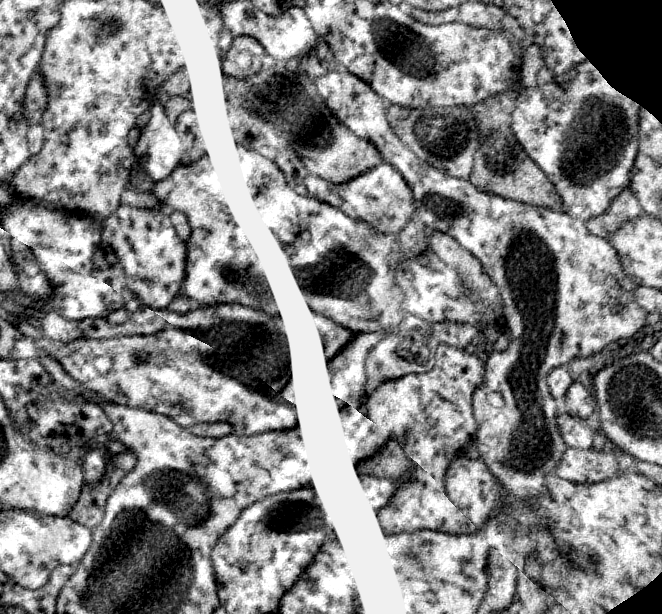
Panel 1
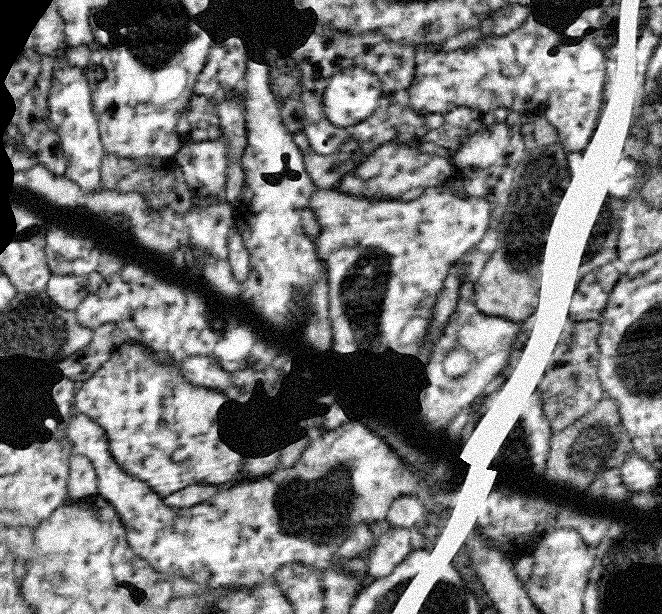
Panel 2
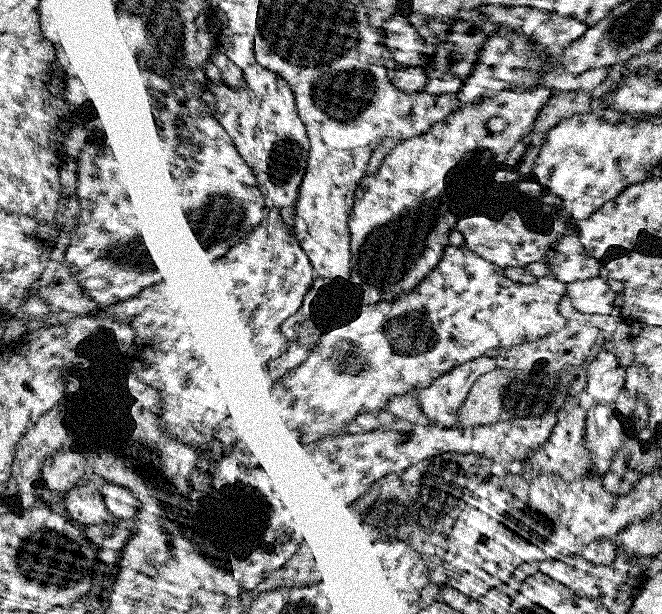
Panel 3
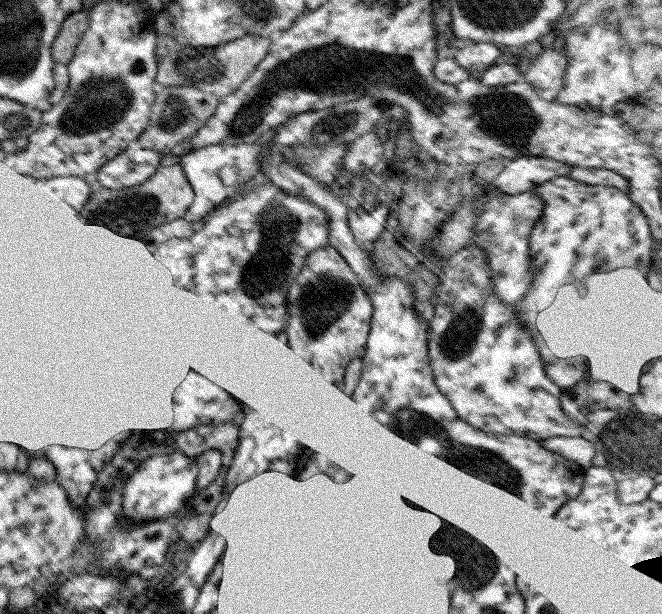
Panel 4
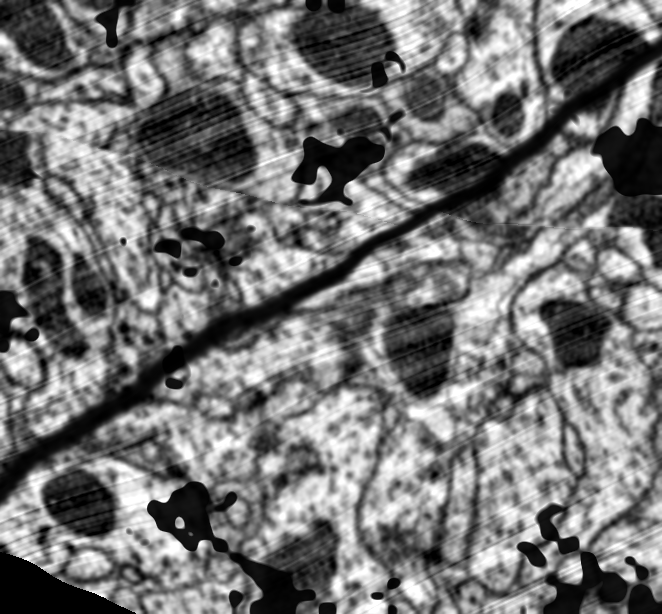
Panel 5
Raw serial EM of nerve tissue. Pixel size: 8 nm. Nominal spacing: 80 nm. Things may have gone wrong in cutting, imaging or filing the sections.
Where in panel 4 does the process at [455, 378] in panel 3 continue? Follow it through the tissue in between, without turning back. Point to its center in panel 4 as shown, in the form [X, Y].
[200, 166]

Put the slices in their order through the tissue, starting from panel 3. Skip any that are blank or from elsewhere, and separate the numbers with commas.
3, 1, 4, 2, 5

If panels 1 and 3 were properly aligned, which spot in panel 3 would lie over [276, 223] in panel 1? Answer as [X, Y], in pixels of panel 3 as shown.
[479, 318]

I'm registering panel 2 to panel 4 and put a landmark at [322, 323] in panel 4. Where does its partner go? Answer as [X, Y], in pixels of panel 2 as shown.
[291, 282]

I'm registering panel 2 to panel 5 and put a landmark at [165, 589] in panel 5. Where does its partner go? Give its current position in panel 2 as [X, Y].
[88, 106]

